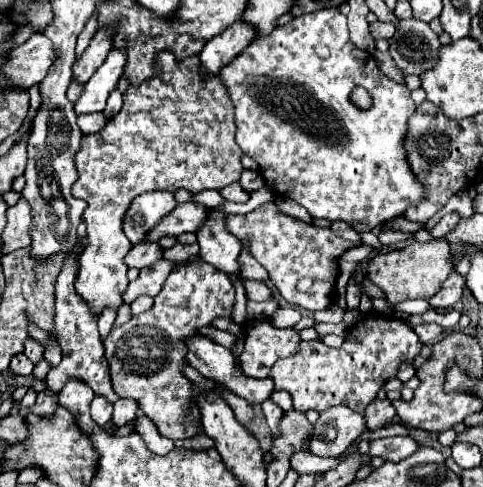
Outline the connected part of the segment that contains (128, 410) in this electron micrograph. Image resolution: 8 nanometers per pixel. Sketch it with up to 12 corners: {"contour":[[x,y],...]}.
{"contour":[[119,399],[113,411],[113,425],[123,427],[135,419],[137,401]]}

